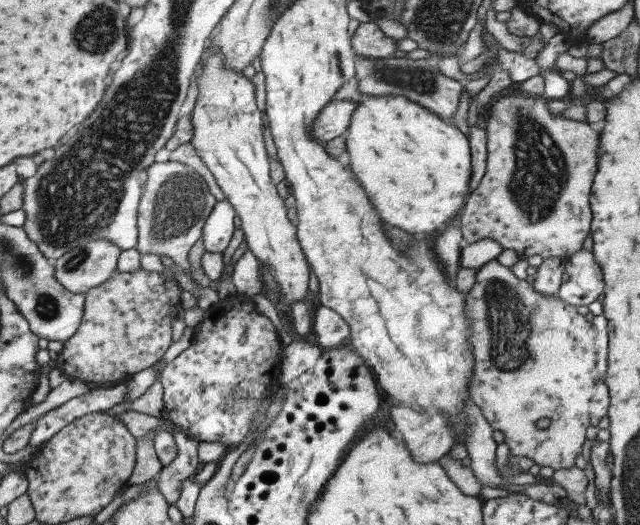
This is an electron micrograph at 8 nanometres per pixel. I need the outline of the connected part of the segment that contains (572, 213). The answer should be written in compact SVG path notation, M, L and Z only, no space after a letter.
M519 94L496 97L487 105L488 117L484 118L487 166L480 185L469 195L460 216L465 243L488 238L497 241L503 249L513 249L521 257L558 257L563 262L583 248L584 239L591 234L590 185L597 170L600 133L581 119L572 121L562 115L552 115L549 102L544 97Z

